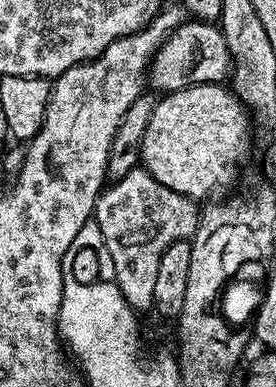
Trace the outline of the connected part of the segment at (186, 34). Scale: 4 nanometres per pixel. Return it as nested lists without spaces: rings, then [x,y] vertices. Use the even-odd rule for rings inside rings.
[[[190,18],[179,24],[158,47],[150,61],[148,84],[155,93],[165,94],[197,84],[222,84],[231,71],[232,57],[221,27],[214,22]]]

